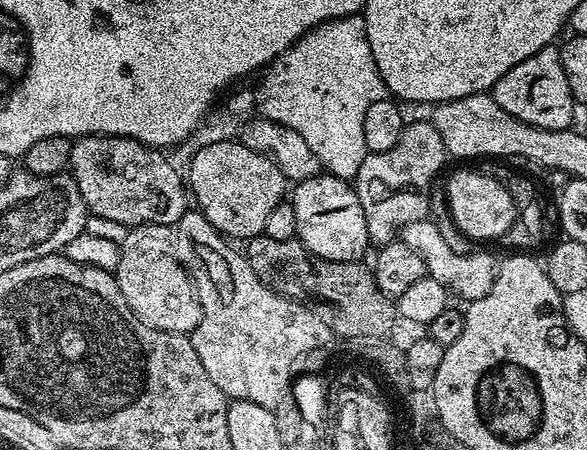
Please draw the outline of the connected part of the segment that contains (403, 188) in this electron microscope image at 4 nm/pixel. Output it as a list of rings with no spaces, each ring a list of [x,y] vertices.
[[[431,121],[409,122],[394,149],[364,156],[354,180],[354,190],[364,210],[368,237],[373,244],[384,245],[392,235],[408,226],[419,223],[428,211],[428,194],[432,191],[432,178],[444,167],[446,152],[438,129]]]

